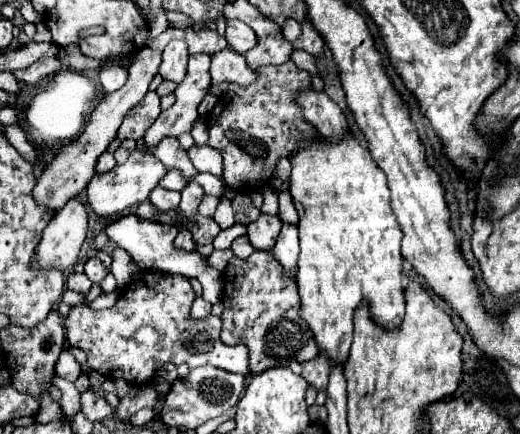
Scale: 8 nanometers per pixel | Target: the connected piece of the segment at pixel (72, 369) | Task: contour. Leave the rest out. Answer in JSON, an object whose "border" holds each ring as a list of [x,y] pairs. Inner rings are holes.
{"border":[[[63,351],[59,355],[59,361],[55,363],[55,373],[67,381],[75,381],[81,373],[81,365],[77,363],[77,359],[73,355],[69,355],[67,351]]]}

